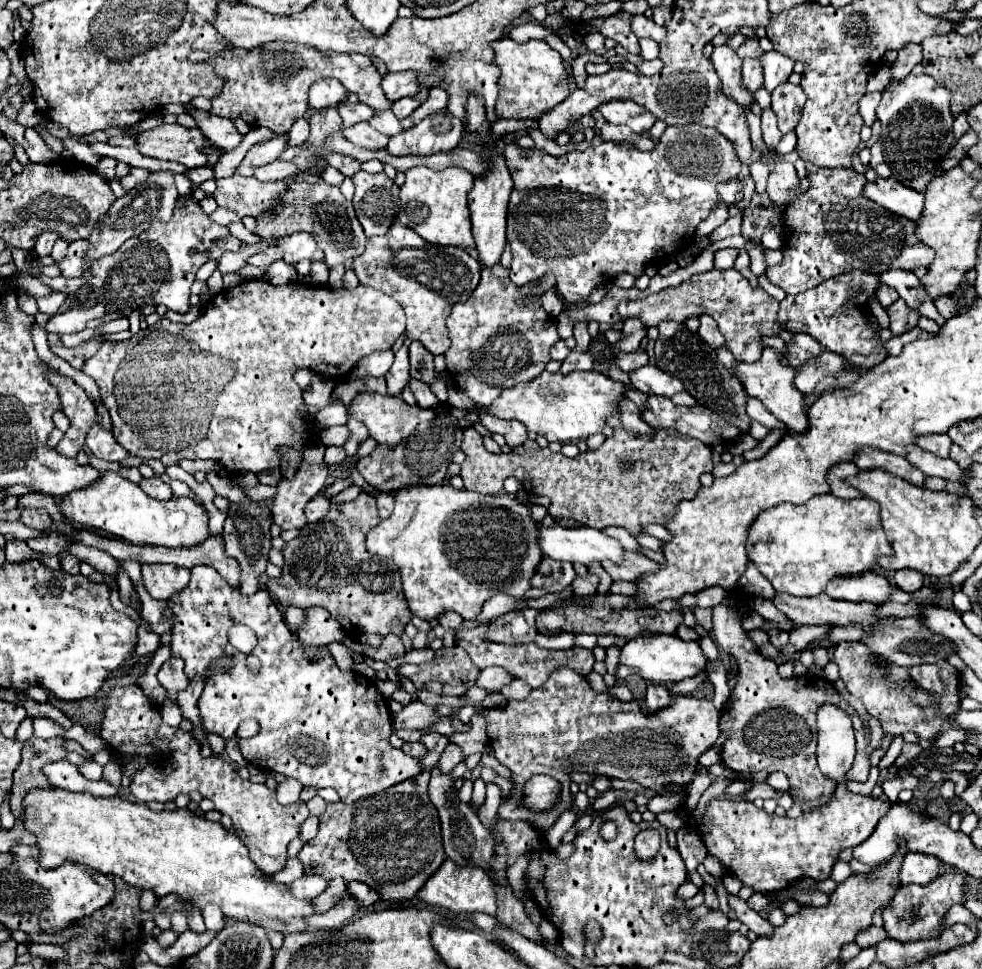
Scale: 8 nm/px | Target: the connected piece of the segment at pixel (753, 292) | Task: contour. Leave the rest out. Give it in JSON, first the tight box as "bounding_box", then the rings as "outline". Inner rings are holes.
{"bounding_box":[617,268,785,362],"outline":[[[735,268],[731,270],[711,270],[703,274],[691,276],[687,282],[681,282],[675,288],[667,288],[659,294],[651,294],[647,298],[637,300],[637,302],[621,302],[617,306],[617,312],[621,318],[637,316],[643,320],[643,324],[649,326],[659,326],[665,320],[673,322],[685,322],[689,318],[697,318],[701,314],[709,314],[717,324],[721,334],[727,340],[727,348],[739,362],[757,362],[761,352],[763,352],[763,336],[779,336],[785,326],[775,318],[775,310],[779,308],[779,302],[771,298],[761,286],[753,288],[749,280],[737,272]]]}

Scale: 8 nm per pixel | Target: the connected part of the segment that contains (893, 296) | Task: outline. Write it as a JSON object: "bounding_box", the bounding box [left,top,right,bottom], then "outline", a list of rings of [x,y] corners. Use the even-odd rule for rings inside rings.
{"bounding_box":[877,284,899,308],"outline":[[[881,284],[881,286],[877,288],[877,298],[879,298],[879,302],[883,304],[883,308],[887,308],[887,306],[889,306],[889,304],[893,304],[899,296],[897,296],[897,292],[893,292],[893,288],[889,288],[889,286]]]}

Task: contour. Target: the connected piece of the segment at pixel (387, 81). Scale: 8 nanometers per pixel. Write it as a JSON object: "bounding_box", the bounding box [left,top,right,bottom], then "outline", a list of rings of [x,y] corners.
{"bounding_box":[381,70,419,102],"outline":[[[412,70],[405,72],[397,72],[397,74],[385,74],[381,88],[385,92],[385,96],[393,102],[413,96],[419,90],[419,82],[417,80],[417,73]]]}

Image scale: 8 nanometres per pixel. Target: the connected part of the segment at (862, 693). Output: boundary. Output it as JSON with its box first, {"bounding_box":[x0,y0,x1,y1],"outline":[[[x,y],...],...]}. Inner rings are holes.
{"bounding_box":[835,640,943,740],"outline":[[[843,640],[835,648],[835,662],[839,666],[841,680],[845,682],[845,686],[849,688],[849,692],[863,702],[863,706],[867,708],[867,712],[881,722],[881,726],[885,728],[885,732],[889,732],[893,736],[899,736],[899,734],[905,734],[905,732],[911,730],[911,732],[919,734],[923,740],[933,740],[937,734],[941,734],[943,732],[941,718],[933,716],[931,710],[915,706],[907,696],[895,692],[897,680],[909,680],[909,668],[893,666],[891,672],[889,672],[889,678],[887,678],[887,674],[881,668],[877,668],[877,666],[873,666],[873,664],[867,662],[867,654],[869,654],[869,648],[863,642],[851,644],[851,642]],[[877,672],[879,672],[879,686],[877,686]]]}

